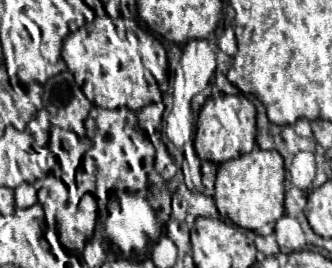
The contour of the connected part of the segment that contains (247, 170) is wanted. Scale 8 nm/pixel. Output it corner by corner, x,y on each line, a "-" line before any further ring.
252,150
240,158
220,164
226,186
226,214
228,218
246,230
260,236
274,232
274,224
284,216
284,160
276,150

